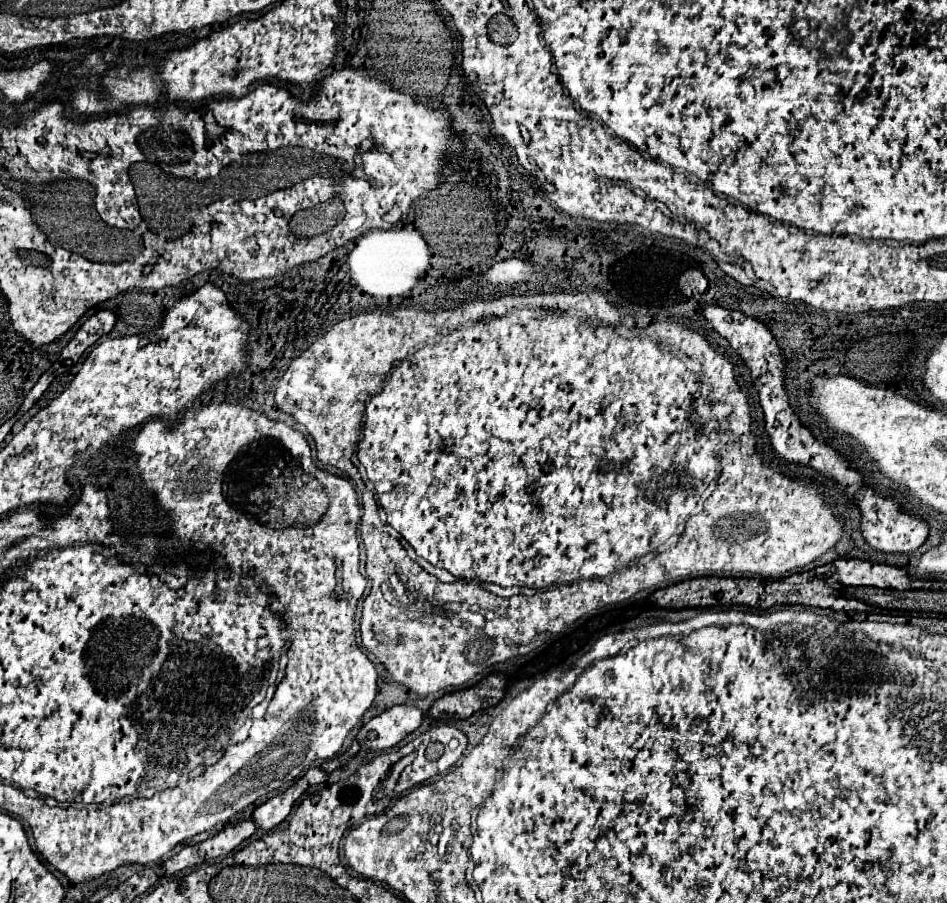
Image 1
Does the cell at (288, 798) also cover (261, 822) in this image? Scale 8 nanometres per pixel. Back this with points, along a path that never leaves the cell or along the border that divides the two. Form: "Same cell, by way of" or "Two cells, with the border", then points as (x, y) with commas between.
Same cell, by way of (275, 819)

